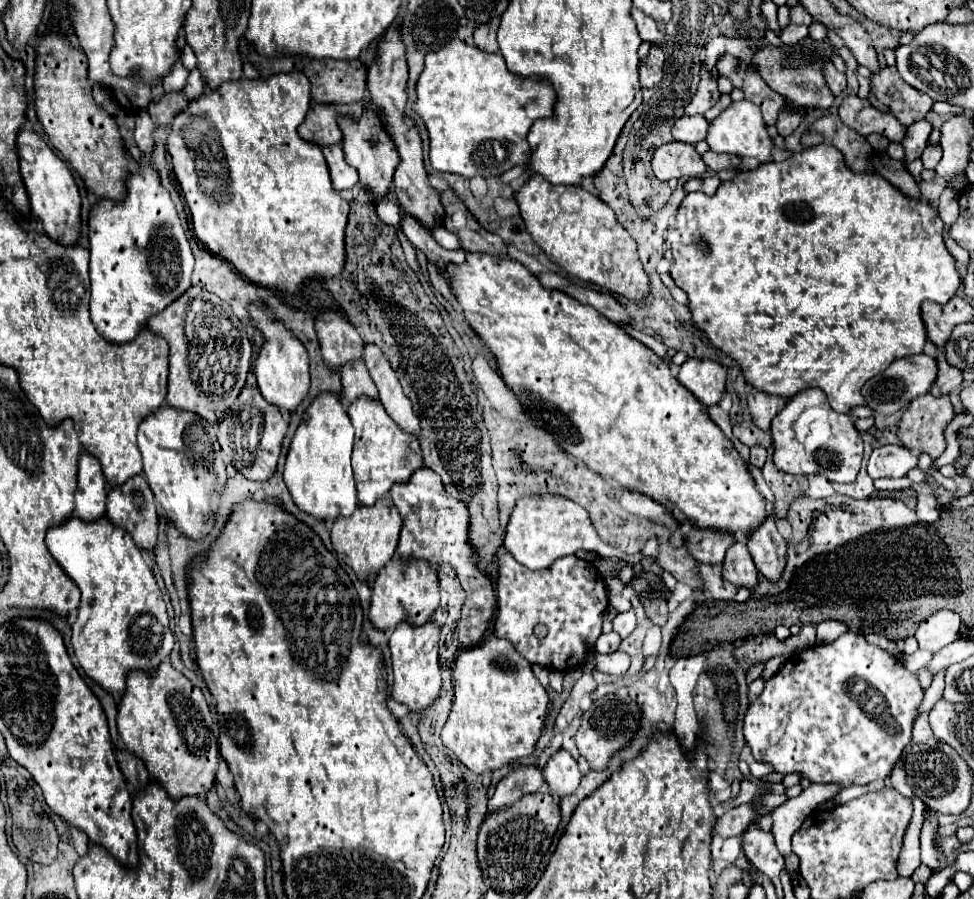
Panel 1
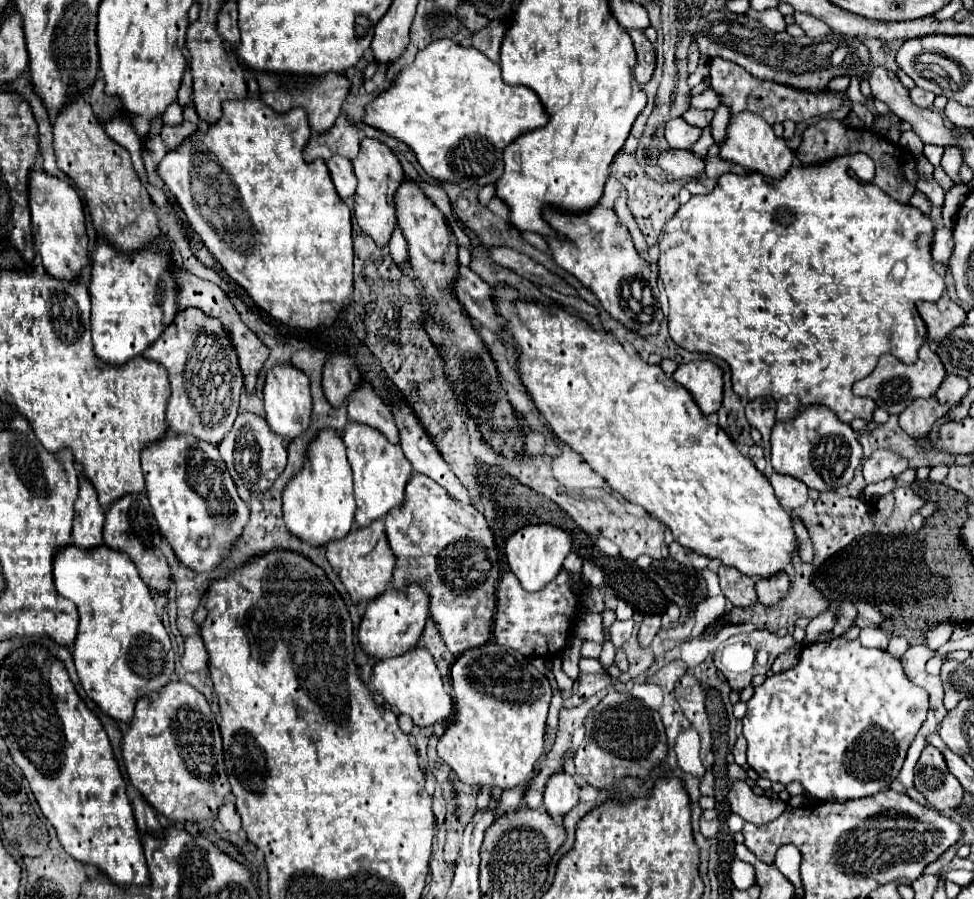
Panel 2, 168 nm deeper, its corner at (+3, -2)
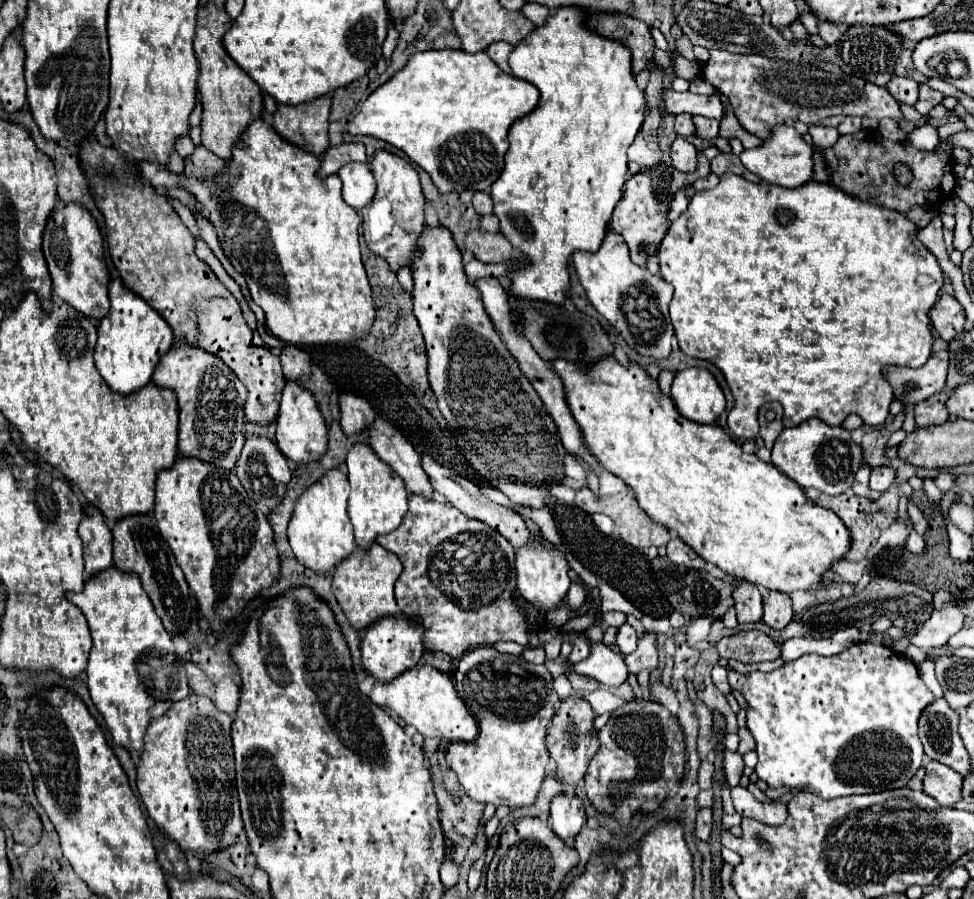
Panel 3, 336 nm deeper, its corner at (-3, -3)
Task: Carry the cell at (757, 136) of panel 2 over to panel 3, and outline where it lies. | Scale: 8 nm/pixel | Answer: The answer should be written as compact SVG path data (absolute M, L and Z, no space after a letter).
M785 124L775 126L771 130L771 136L767 140L763 140L761 146L751 148L751 150L743 150L739 158L749 172L757 174L759 178L763 178L769 184L777 184L783 188L797 188L805 182L809 182L811 172L813 172L811 146L797 134L797 130L793 126L785 126Z

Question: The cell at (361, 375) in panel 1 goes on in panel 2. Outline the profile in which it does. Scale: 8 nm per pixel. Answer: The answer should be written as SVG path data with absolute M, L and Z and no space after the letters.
M361 383L357 393L353 393L353 397L349 397L347 409L349 409L351 421L369 425L369 427L377 429L381 435L385 435L391 443L395 443L395 445L399 443L399 431L393 421L391 409L381 401L379 395L375 395L375 391L367 383Z

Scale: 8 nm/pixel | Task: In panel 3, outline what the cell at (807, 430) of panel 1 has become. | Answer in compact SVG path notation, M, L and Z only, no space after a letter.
M811 418L793 428L783 428L779 434L771 462L803 488L817 488L829 496L839 496L853 486L855 470L863 464L863 450L843 426L827 426L819 418Z

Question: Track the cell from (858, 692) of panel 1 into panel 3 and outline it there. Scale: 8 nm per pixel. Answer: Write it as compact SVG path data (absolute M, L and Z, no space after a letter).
M859 642L859 644L853 644L851 648L843 650L841 654L835 654L835 656L803 654L801 658L797 658L793 662L787 662L783 668L773 670L773 672L751 672L749 676L741 676L739 672L729 672L729 682L749 702L747 728L749 728L749 732L753 734L753 738L757 742L755 752L759 756L755 772L761 780L767 782L769 788L789 786L789 788L797 788L797 790L807 790L807 792L817 794L817 796L827 798L827 800L829 798L839 798L839 796L853 796L853 794L875 794L875 792L883 792L883 790L903 788L923 764L923 754L925 752L923 752L923 746L921 746L919 736L917 736L917 722L919 722L919 714L923 714L923 708L929 706L935 700L935 696L923 684L915 664L907 656L901 656L901 654L893 652L889 646L875 646L871 642L869 644Z

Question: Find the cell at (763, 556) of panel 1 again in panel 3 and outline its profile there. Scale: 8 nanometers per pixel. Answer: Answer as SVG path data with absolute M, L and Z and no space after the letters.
M771 590L763 598L763 622L771 628L783 628L793 618L793 604L787 594L779 594Z

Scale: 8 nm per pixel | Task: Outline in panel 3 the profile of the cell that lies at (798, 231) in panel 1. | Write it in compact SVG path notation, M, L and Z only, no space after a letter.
M727 172L721 176L719 186L715 186L713 190L693 194L689 208L671 224L659 246L659 264L661 276L675 288L673 300L669 304L669 314L675 336L679 340L679 348L691 358L703 358L713 362L725 374L735 398L735 406L729 412L727 424L731 432L743 440L758 435L759 406L771 400L783 404L785 428L799 426L809 418L821 418L829 426L839 426L849 414L859 414L865 424L879 426L885 422L889 414L889 404L893 400L891 386L881 376L883 366L923 366L931 356L933 336L927 312L939 298L939 290L943 286L943 272L937 264L937 258L933 258L933 254L923 244L919 244L917 226L905 214L899 214L897 210L887 210L875 202L851 198L851 194L843 194L843 190L837 190L837 186L829 182L811 180L807 182L807 186L801 188L779 188L769 182L753 184L741 176Z

